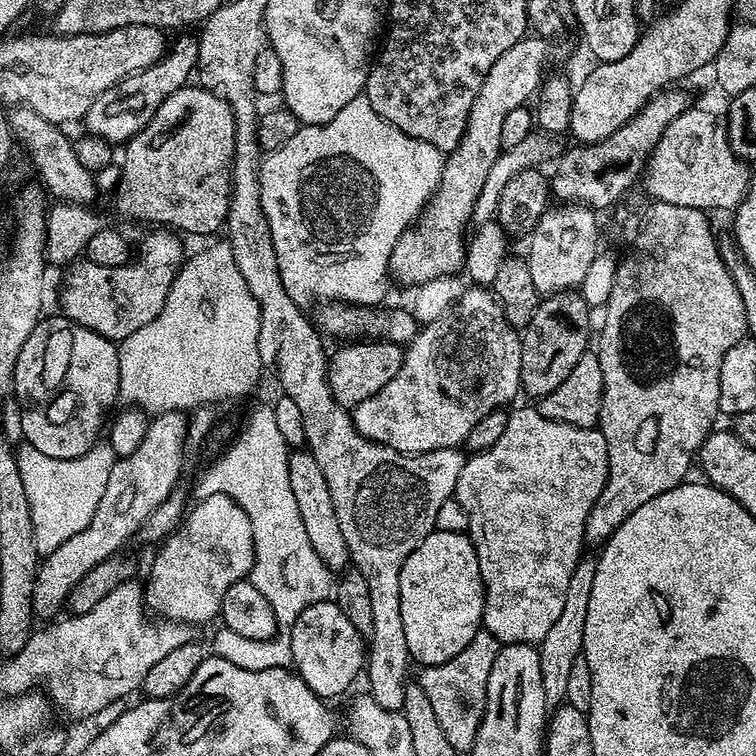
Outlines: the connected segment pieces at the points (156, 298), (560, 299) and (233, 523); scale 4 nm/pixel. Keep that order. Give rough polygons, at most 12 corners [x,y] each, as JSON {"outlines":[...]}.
{"outlines":[[[152,230],[141,260],[80,262],[63,315],[125,340],[162,310],[186,251]],[[579,291],[541,299],[524,325],[523,395],[558,390],[589,351]],[[205,496],[155,549],[145,603],[219,617],[256,561],[246,510]]]}

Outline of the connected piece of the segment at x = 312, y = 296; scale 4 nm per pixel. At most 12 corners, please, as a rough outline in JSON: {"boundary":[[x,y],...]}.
{"boundary":[[367,96],[260,165],[282,286],[379,305],[445,157]]}

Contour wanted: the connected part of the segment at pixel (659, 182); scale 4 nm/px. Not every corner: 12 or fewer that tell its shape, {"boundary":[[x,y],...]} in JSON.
{"boundary":[[690,106],[660,135],[653,201],[735,210],[749,165],[725,121]]}

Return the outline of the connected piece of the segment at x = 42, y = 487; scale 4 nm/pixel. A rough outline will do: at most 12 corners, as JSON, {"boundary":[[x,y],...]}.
{"boundary":[[24,442],[16,457],[36,549],[90,526],[118,457],[108,442],[69,460]]}

